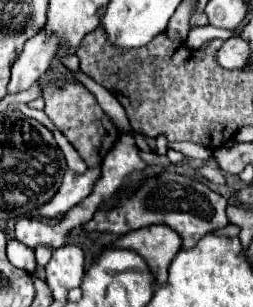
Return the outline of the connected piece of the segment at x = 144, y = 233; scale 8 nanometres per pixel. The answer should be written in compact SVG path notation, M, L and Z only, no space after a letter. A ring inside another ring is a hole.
M154 224L128 232L118 242L114 242L114 246L138 252L156 276L156 286L162 286L168 280L168 266L172 258L182 248L182 238L174 230L170 230L170 226Z

